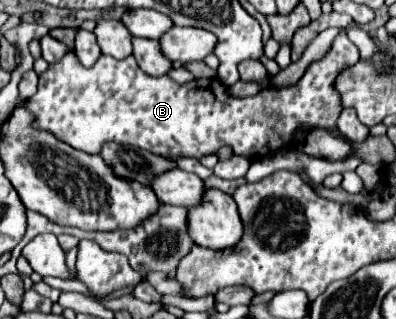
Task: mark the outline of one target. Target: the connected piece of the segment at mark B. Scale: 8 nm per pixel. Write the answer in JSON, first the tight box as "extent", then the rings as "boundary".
{"extent":[18,32,359,158],"boundary":[[[340,32],[332,44],[332,50],[320,62],[314,62],[296,86],[288,88],[268,86],[252,98],[230,98],[226,94],[226,86],[216,80],[212,80],[208,88],[198,88],[196,82],[178,86],[168,76],[152,78],[138,68],[134,56],[118,62],[112,56],[100,56],[94,68],[84,68],[80,60],[74,56],[74,52],[70,52],[60,62],[50,64],[50,68],[40,76],[36,96],[32,96],[26,102],[18,100],[18,106],[26,106],[36,114],[34,122],[36,128],[44,128],[52,132],[56,138],[68,142],[72,148],[84,150],[88,154],[98,154],[104,142],[118,142],[126,146],[144,148],[154,154],[202,158],[204,154],[218,152],[222,146],[228,144],[234,148],[234,154],[256,158],[290,144],[300,128],[334,128],[342,112],[334,80],[344,68],[356,64],[359,59],[358,48],[348,40],[348,36],[344,36],[344,32]]]}

